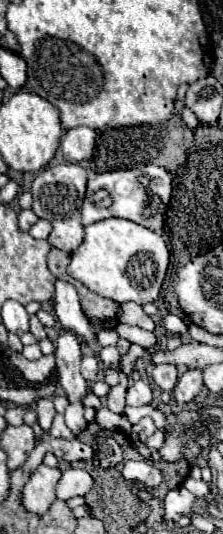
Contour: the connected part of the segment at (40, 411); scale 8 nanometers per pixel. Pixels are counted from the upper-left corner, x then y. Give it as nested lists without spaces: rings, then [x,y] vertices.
[[[43,397],[37,401],[37,415],[39,415],[39,425],[47,431],[51,427],[51,421],[55,417],[55,407],[53,407],[53,401]]]

